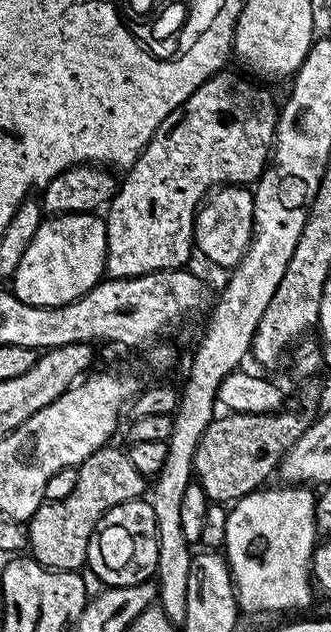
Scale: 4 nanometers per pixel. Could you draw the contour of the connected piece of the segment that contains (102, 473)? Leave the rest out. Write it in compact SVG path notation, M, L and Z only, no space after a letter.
M104 447L89 455L89 459L78 466L77 487L73 487L73 491L69 491L69 495L60 501L44 500L30 521L26 522L30 556L46 569L82 570L87 559L89 539L105 511L144 496L149 485L148 478L143 477L141 471L133 467L133 463L129 463L122 448L111 448Z

